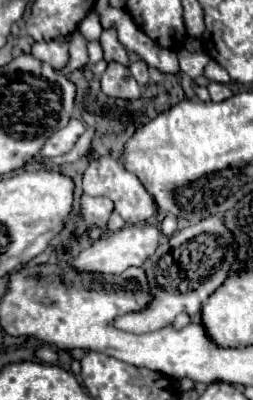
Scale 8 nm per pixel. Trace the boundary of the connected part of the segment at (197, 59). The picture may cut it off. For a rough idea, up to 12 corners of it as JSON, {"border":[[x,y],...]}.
{"border":[[204,52],[178,54],[180,70],[190,78],[202,76],[210,62]]}

